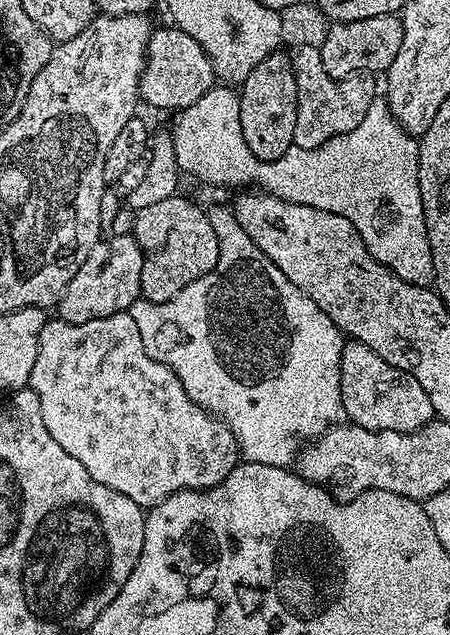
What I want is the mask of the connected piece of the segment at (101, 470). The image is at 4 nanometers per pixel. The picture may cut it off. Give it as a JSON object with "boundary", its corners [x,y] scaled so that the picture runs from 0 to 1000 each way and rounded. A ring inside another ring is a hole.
{"boundary":[[[293,493],[229,498],[193,510],[102,506],[60,608],[87,624],[96,668],[122,699],[167,718],[213,759],[318,800],[338,800],[400,772],[467,772],[531,731],[531,704],[509,672],[422,630],[393,587],[322,553]]]}

